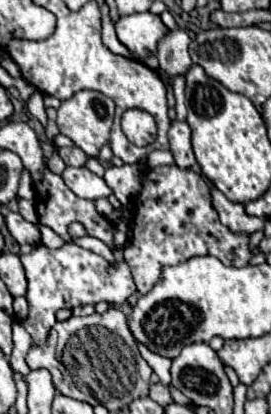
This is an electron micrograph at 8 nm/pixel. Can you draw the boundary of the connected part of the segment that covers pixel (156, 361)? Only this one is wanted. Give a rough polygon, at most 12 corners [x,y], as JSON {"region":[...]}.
{"region":[[139,344],[141,356],[161,378],[169,386],[171,360],[147,350]]}

